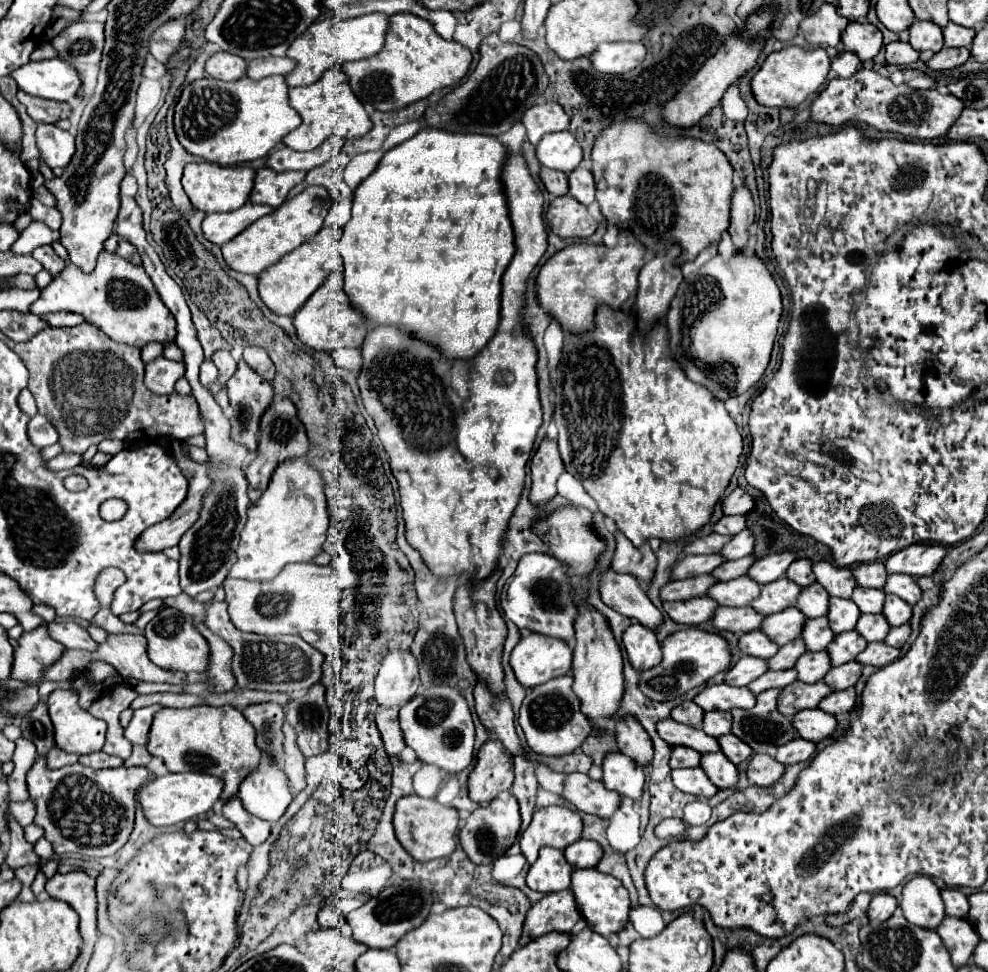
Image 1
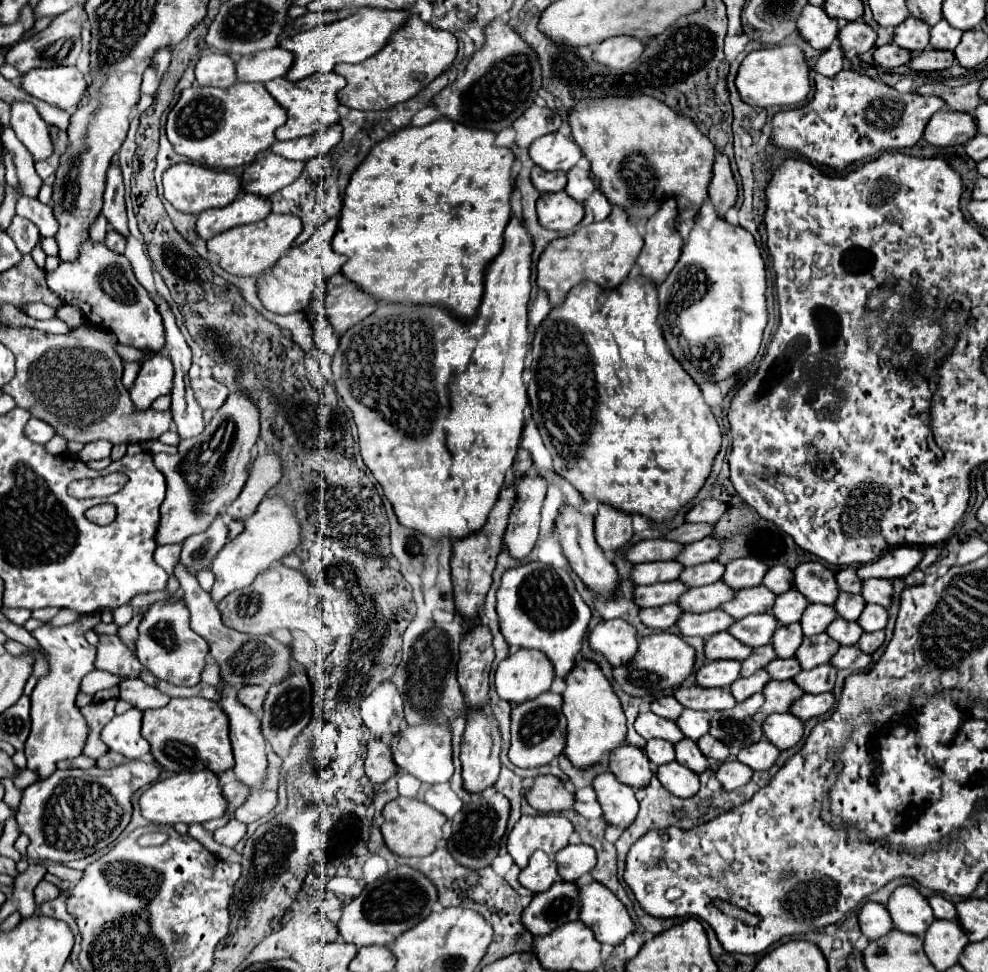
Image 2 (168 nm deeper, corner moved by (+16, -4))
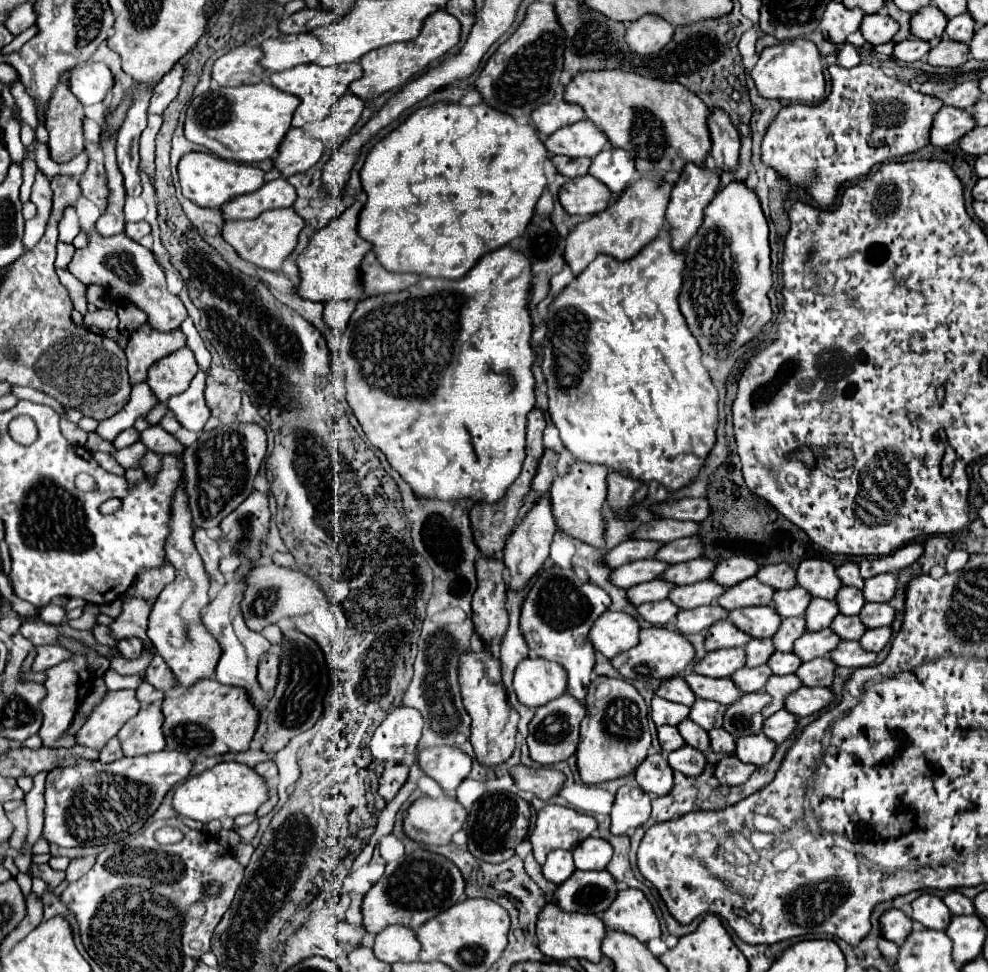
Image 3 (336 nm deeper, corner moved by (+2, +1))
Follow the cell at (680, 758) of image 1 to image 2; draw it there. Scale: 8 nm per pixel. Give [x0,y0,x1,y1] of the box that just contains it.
[644,739,674,767]

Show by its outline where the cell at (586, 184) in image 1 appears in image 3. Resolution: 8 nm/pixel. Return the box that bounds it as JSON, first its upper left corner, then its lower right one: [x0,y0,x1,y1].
[590,146,636,192]

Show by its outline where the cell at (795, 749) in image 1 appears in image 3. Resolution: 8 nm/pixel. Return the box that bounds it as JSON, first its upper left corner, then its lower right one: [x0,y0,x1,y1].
[734,734,776,766]

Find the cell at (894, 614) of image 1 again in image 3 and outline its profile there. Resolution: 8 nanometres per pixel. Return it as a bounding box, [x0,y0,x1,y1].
[858,604,894,628]

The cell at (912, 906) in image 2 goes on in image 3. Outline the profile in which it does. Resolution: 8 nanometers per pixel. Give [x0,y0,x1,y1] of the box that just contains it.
[912,894,950,930]

